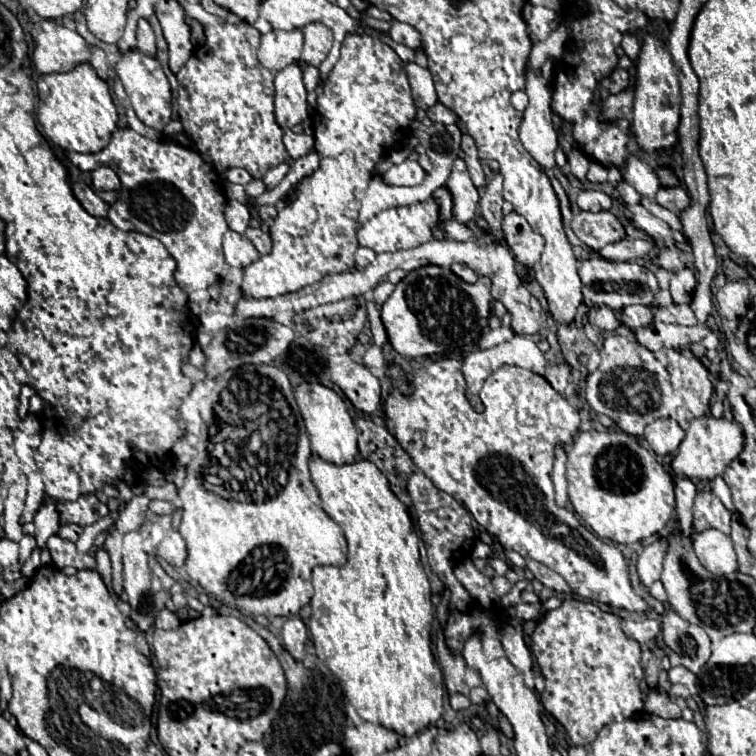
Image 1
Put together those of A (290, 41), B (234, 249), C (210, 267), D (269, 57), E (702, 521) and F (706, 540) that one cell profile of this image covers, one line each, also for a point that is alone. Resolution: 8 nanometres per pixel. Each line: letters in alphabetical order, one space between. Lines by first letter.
A D
B
C
E
F

